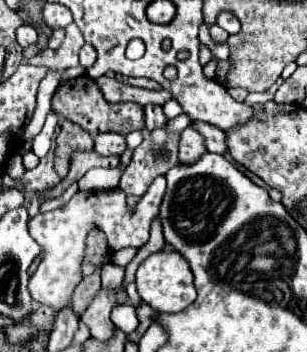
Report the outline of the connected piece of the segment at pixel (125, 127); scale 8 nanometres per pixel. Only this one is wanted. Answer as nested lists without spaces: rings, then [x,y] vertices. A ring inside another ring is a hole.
[[[79,76],[71,82],[65,82],[63,86],[59,86],[55,90],[53,96],[53,110],[57,114],[61,114],[63,118],[83,126],[91,136],[99,134],[99,132],[117,132],[117,134],[129,134],[133,130],[143,130],[143,108],[139,104],[133,102],[119,102],[119,104],[109,104],[99,86],[95,84],[95,80],[91,80],[89,76]]]

